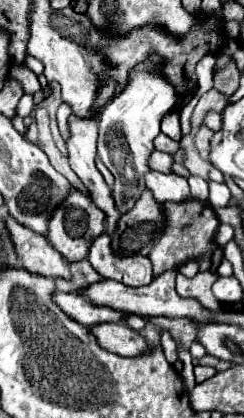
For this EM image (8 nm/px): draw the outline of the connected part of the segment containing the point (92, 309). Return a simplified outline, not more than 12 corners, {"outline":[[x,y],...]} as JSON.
{"outline":[[57,291],[53,299],[85,327],[121,323],[127,313],[93,305],[79,293]]}

